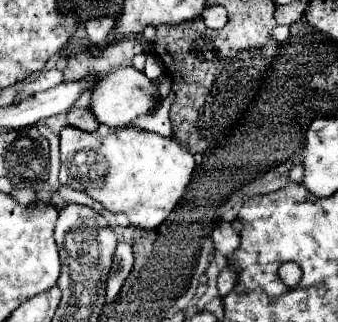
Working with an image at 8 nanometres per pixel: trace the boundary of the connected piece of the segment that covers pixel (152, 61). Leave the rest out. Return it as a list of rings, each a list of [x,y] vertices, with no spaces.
[[[155,53],[147,55],[145,75],[147,75],[149,79],[157,79],[157,77],[161,77],[161,75],[163,75],[163,65],[161,65],[161,61],[159,61],[159,57],[157,57]]]

